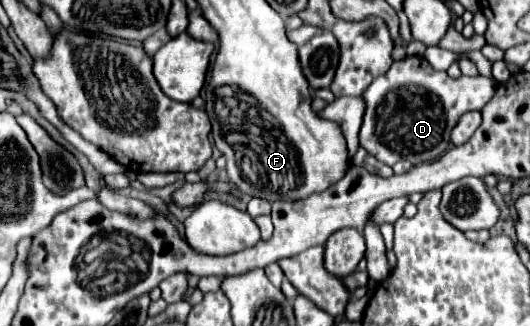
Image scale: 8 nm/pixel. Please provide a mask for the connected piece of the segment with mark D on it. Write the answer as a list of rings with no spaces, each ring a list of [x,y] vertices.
[[[404,57],[394,61],[386,75],[370,83],[362,95],[366,101],[360,145],[386,165],[408,159],[412,165],[438,159],[450,145],[450,133],[458,119],[474,109],[482,109],[496,91],[496,81],[488,77],[452,79],[446,71],[436,71],[424,57]]]

